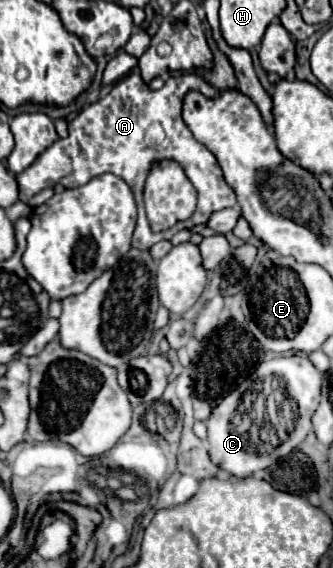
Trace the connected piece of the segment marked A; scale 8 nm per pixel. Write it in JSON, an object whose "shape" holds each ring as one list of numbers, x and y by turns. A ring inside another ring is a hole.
{"shape":[[138,72,128,74,126,78,114,84,108,96,88,106,78,118,74,118,68,124,70,132,68,138,58,138,50,148,46,148,36,158,36,162,30,168,22,172,22,178,20,174,16,176,20,186,20,200,28,202,40,190,52,188,56,184,62,184,64,188,78,188,84,186,94,176,106,172,116,174,124,178,126,184,132,188,138,204,138,224,132,238,132,246,138,250,150,250,150,246,154,246,156,242,170,240,178,232,178,230,166,230,154,234,148,226,146,212,142,206,142,190,148,178,148,170,152,168,154,162,160,160,178,162,184,168,184,172,190,176,190,182,198,192,198,208,194,216,188,222,184,222,184,228,192,228,194,224,206,224,210,220,210,214,236,206,236,194,226,184,218,160,210,150,206,150,206,146,196,142,196,138,190,134,190,128,182,120,182,98,186,98,190,90,198,90,210,100,218,96,218,92,196,74,170,76,160,90,150,90,150,86,142,80],[152,122,158,122,164,130,162,144,146,144,146,130]]}

